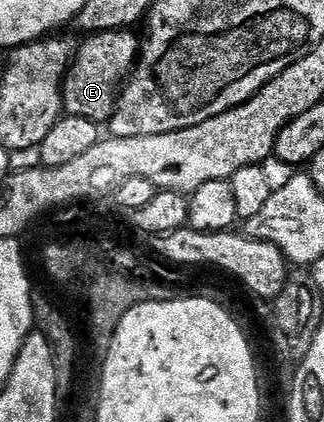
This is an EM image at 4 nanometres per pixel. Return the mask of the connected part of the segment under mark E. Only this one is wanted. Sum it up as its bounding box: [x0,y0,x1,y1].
[61,28,142,126]

